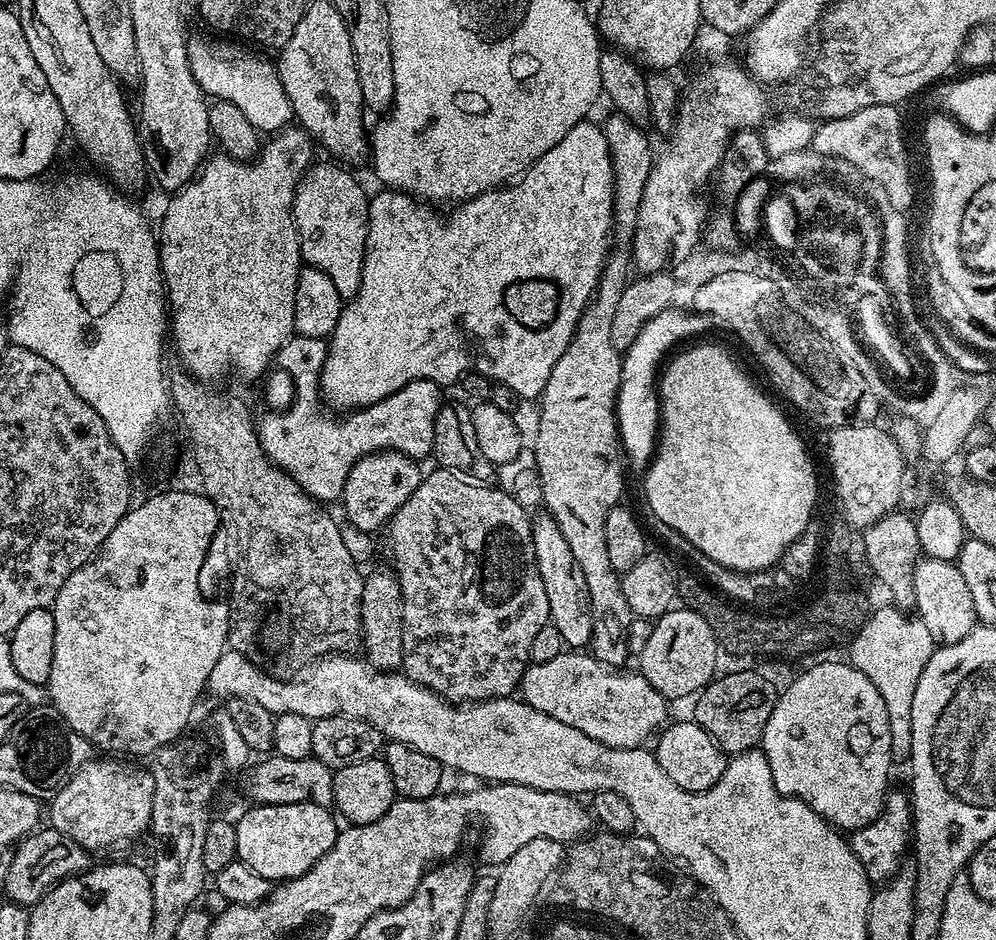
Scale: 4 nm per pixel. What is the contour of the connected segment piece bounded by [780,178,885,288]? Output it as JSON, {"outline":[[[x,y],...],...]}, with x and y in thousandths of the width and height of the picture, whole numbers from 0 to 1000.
{"outline":[[[819,189],[812,193],[789,194],[784,197],[784,207],[788,209],[797,218],[801,231],[809,236],[822,233],[822,228],[837,228],[840,235],[850,240],[856,240],[860,246],[863,256],[863,293],[864,296],[852,299],[852,303],[857,306],[886,306],[889,300],[883,294],[884,277],[886,274],[887,245],[886,234],[882,224],[878,222],[871,213],[861,206],[848,202],[842,202],[838,193],[827,191],[829,189]]]}

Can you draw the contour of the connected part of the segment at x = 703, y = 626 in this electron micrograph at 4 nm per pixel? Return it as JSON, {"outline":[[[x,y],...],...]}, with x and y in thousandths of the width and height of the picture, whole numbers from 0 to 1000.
{"outline":[[[679,645],[667,655],[659,656],[653,679],[649,679],[649,687],[641,695],[641,714],[668,745],[678,747],[686,740],[698,741],[717,722],[723,698],[725,686],[717,679],[717,670],[713,670],[709,657],[695,647]]]}

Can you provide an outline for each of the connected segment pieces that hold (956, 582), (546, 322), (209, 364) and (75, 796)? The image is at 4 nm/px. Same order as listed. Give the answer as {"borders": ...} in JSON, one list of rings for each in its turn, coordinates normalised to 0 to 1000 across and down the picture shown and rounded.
{"borders":[[[[925,594],[920,597],[918,606],[918,651],[926,662],[930,664],[930,669],[934,670],[941,686],[957,685],[966,683],[970,674],[974,674],[976,668],[981,667],[982,661],[978,649],[978,636],[974,636],[974,628],[970,624],[963,603],[957,597],[943,596],[942,594]]],[[[587,130],[576,134],[576,138],[572,138],[572,143],[568,143],[568,147],[564,147],[564,151],[560,151],[560,155],[556,155],[556,160],[548,160],[548,164],[544,164],[544,168],[540,168],[540,172],[536,172],[517,194],[511,195],[509,198],[503,198],[494,201],[493,204],[485,204],[482,209],[475,209],[474,212],[465,214],[450,231],[445,234],[442,230],[437,230],[433,226],[429,216],[423,215],[419,210],[401,202],[382,202],[379,209],[374,207],[369,215],[369,252],[367,253],[367,266],[365,267],[365,286],[363,287],[363,300],[359,304],[356,315],[344,324],[342,336],[339,338],[338,346],[335,347],[331,361],[327,366],[327,378],[325,380],[325,388],[321,395],[321,419],[324,429],[330,435],[345,434],[341,436],[356,436],[359,434],[369,434],[372,430],[379,430],[381,426],[388,424],[392,419],[396,419],[400,415],[404,415],[404,411],[408,411],[417,404],[431,404],[443,411],[449,409],[457,410],[466,403],[472,396],[479,396],[481,400],[488,400],[491,404],[498,409],[506,409],[511,412],[516,419],[522,421],[523,427],[537,427],[546,418],[548,405],[552,403],[552,394],[556,394],[556,389],[560,385],[560,381],[564,381],[564,377],[568,377],[568,368],[572,368],[572,360],[576,360],[576,351],[580,347],[580,343],[584,338],[584,334],[588,330],[588,326],[594,319],[594,315],[598,312],[598,305],[602,299],[602,293],[606,286],[606,280],[612,271],[612,261],[616,255],[616,239],[614,237],[614,207],[616,206],[616,181],[614,180],[614,169],[612,168],[612,160],[608,155],[608,147],[606,146],[605,135],[601,131],[593,132]]],[[[290,134],[280,143],[274,144],[269,154],[267,152],[260,159],[256,169],[237,170],[226,164],[210,165],[206,169],[200,183],[194,187],[193,193],[187,199],[181,201],[172,210],[169,222],[165,226],[165,235],[159,238],[159,259],[161,261],[161,286],[165,293],[165,305],[167,307],[167,323],[171,329],[171,362],[177,365],[177,374],[186,393],[192,399],[205,406],[217,404],[224,396],[237,390],[247,403],[253,404],[256,400],[264,401],[270,395],[271,388],[277,382],[277,374],[296,354],[295,328],[297,310],[299,309],[299,296],[303,278],[301,276],[301,250],[297,244],[297,237],[293,231],[293,216],[297,201],[301,199],[302,189],[307,186],[314,173],[313,157],[315,150],[304,136]]],[[[98,804],[90,806],[68,829],[66,836],[55,844],[46,864],[51,880],[56,881],[67,890],[74,891],[79,899],[89,906],[95,906],[102,902],[114,900],[120,896],[139,890],[144,884],[147,885],[153,876],[155,828],[148,816],[141,816],[137,811],[110,804]]]]}

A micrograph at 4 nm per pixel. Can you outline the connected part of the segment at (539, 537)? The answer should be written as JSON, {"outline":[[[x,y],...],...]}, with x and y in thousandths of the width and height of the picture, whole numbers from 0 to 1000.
{"outline":[[[549,547],[540,548],[534,555],[536,591],[540,598],[540,609],[548,623],[548,636],[552,640],[552,663],[564,674],[567,686],[574,691],[586,691],[593,686],[596,657],[592,645],[592,628],[588,628],[588,611],[580,606],[572,577],[560,564],[556,551]]]}

